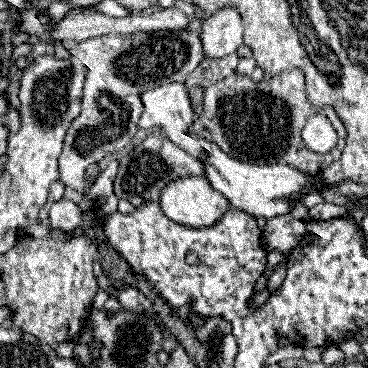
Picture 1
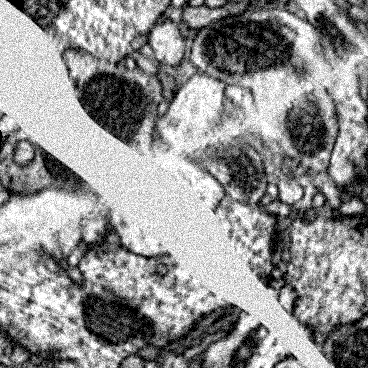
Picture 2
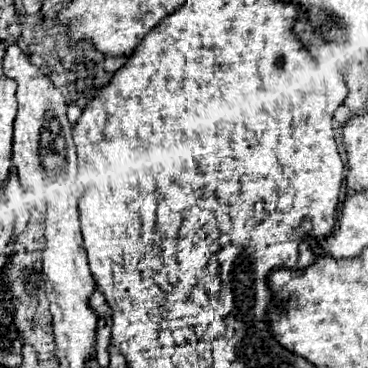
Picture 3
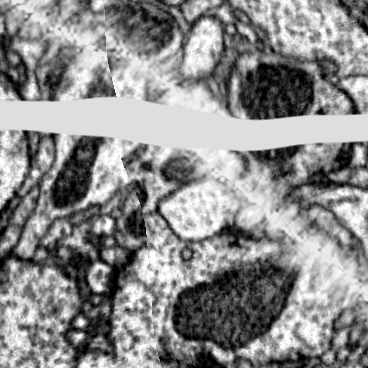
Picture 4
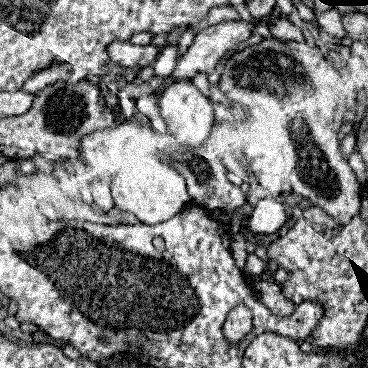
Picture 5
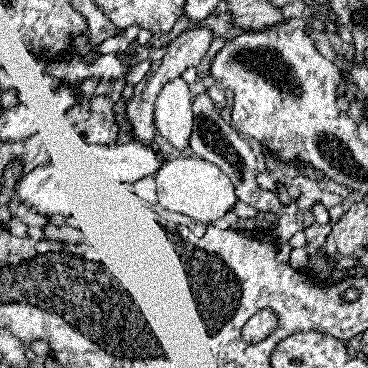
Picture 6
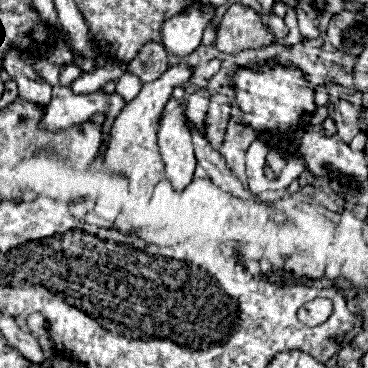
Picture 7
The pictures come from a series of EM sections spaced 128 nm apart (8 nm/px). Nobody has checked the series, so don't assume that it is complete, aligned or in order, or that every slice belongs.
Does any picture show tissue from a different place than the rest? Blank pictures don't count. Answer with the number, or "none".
3

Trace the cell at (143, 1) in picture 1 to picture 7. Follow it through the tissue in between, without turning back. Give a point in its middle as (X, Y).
(239, 28)

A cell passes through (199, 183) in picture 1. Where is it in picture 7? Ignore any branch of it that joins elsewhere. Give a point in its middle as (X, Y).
(201, 210)

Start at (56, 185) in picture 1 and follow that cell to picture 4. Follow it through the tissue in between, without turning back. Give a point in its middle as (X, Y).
(59, 229)

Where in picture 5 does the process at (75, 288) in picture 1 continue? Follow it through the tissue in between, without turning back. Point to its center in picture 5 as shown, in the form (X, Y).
(314, 256)

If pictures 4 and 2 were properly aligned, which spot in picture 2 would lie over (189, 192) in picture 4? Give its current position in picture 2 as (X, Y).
(190, 168)

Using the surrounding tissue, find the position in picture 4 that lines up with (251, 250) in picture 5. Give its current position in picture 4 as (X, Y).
(94, 299)

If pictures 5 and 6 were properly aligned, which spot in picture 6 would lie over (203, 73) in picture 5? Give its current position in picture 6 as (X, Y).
(188, 59)

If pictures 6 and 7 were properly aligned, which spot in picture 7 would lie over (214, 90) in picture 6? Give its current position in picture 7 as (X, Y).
(211, 100)

